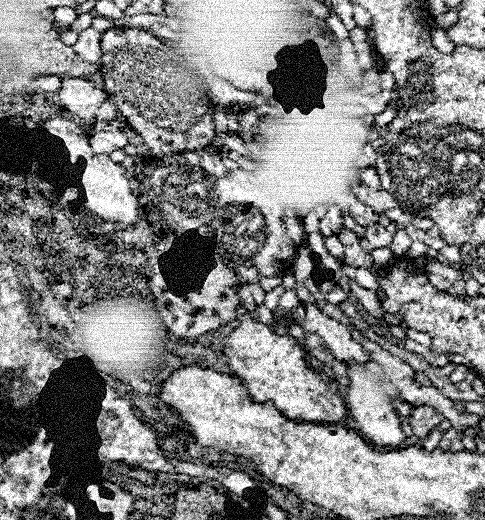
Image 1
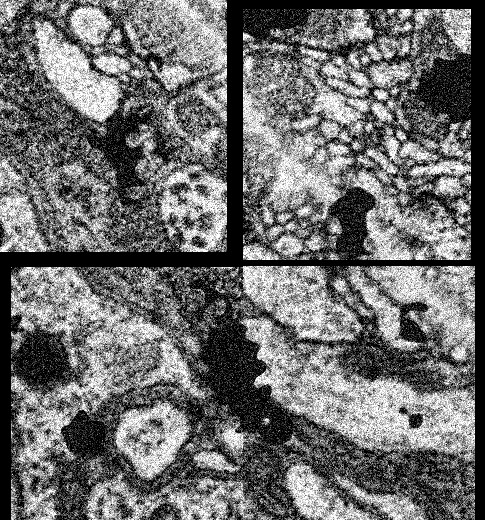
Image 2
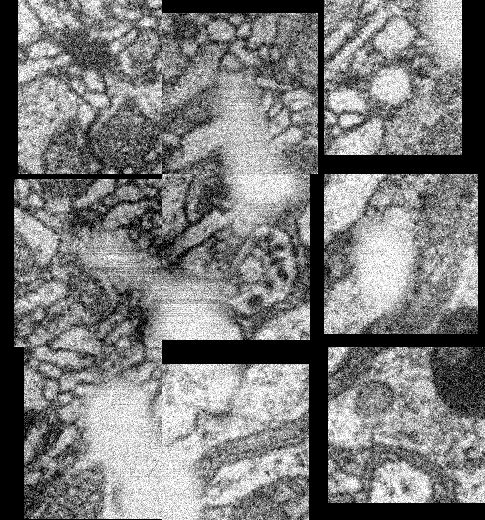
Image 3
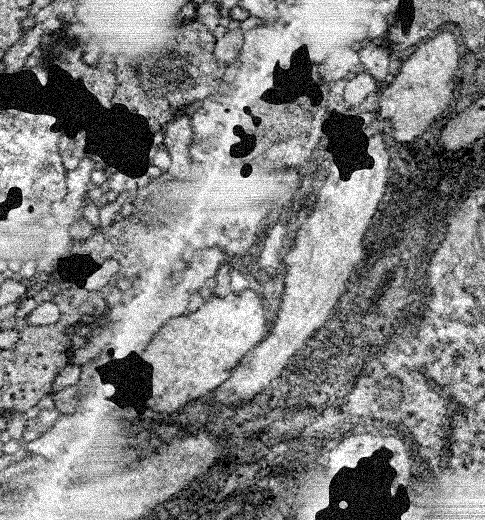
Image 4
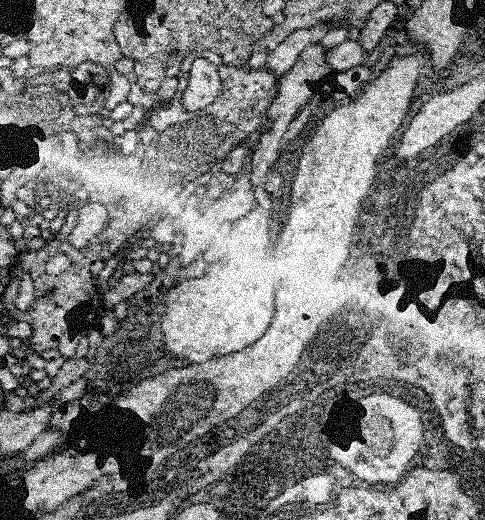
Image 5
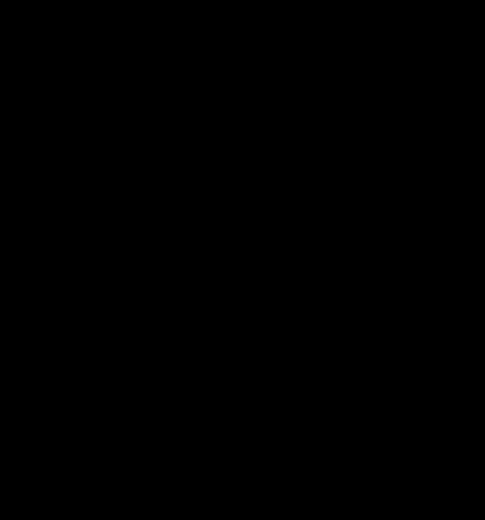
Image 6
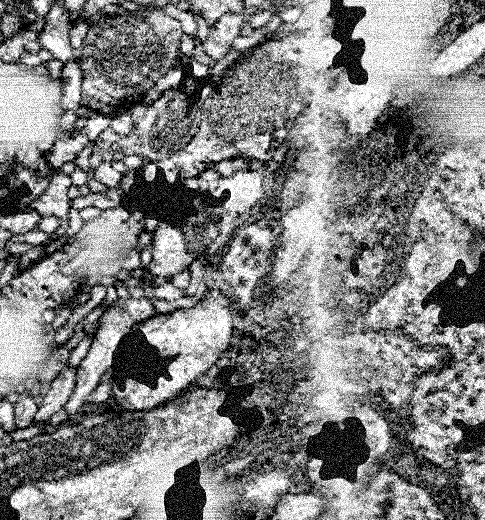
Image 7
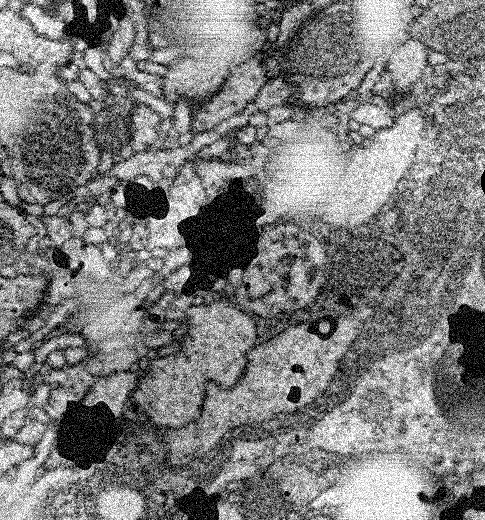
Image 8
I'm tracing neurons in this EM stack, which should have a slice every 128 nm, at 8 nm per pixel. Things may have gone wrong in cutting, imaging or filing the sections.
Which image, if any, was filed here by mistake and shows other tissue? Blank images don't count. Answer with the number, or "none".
none

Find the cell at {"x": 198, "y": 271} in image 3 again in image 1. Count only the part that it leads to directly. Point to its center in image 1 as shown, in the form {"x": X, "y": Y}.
{"x": 335, "y": 337}

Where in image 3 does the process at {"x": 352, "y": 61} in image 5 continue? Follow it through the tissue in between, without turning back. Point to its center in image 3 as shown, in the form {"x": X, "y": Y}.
{"x": 399, "y": 34}

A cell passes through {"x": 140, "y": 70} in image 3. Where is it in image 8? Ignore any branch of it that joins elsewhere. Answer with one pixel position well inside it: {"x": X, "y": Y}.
{"x": 123, "y": 39}

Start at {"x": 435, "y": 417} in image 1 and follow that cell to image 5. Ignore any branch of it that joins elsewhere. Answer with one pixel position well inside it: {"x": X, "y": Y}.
{"x": 77, "y": 369}

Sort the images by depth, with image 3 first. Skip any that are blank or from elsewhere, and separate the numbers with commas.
3, 8, 1, 2, 7, 4, 5

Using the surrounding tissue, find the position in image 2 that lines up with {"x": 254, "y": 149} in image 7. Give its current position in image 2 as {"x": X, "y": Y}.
{"x": 184, "y": 81}

